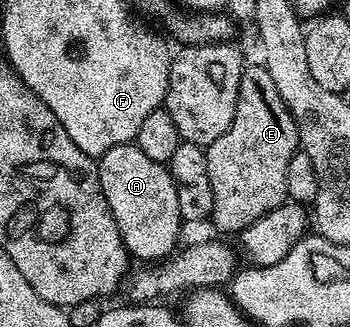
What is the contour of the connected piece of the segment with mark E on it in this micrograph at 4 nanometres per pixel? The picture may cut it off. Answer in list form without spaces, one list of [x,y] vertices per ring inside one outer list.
[[[248,65],[238,87],[234,123],[230,123],[226,135],[218,135],[218,139],[214,139],[214,143],[206,147],[206,171],[210,174],[210,187],[214,191],[211,224],[216,224],[224,233],[238,235],[243,229],[250,227],[250,223],[262,219],[270,211],[285,204],[288,196],[286,166],[298,152],[299,144],[295,121],[270,79],[270,73],[260,65]]]

